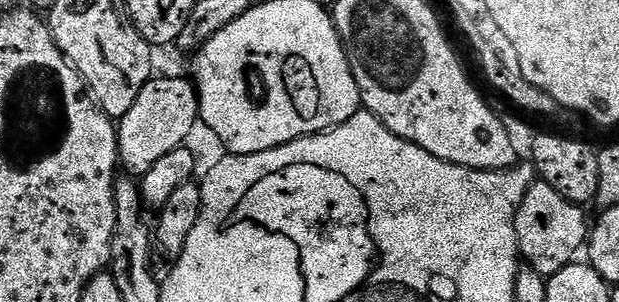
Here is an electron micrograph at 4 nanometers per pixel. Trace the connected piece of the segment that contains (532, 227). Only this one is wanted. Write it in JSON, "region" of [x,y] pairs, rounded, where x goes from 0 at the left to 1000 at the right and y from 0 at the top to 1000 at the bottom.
{"region":[[[877,596],[861,603],[834,689],[834,805],[842,858],[880,914],[926,877],[953,785],[953,722],[950,735],[943,695],[942,679],[914,662]]]}

